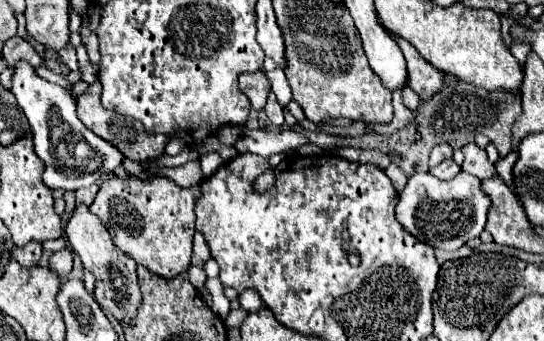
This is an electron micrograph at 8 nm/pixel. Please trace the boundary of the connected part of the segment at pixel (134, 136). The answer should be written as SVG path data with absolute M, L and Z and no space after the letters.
M94 81L86 93L82 93L76 103L78 103L78 117L80 121L98 137L102 137L104 141L110 141L110 145L114 145L116 149L120 149L120 153L132 161L148 161L148 159L156 159L164 153L164 147L168 143L166 135L150 135L146 133L146 129L142 129L142 125L138 123L126 123L126 117L108 111L102 107L100 103L100 93L102 93L102 85L100 81Z

